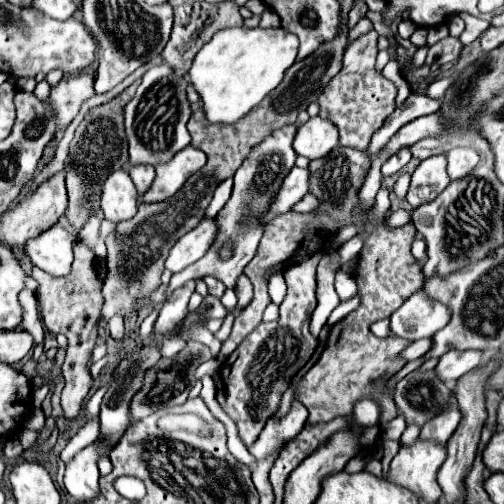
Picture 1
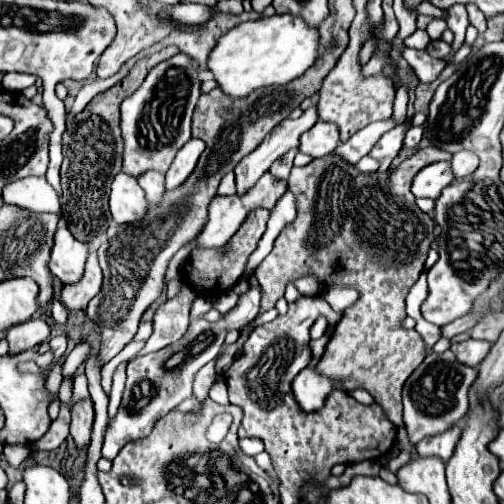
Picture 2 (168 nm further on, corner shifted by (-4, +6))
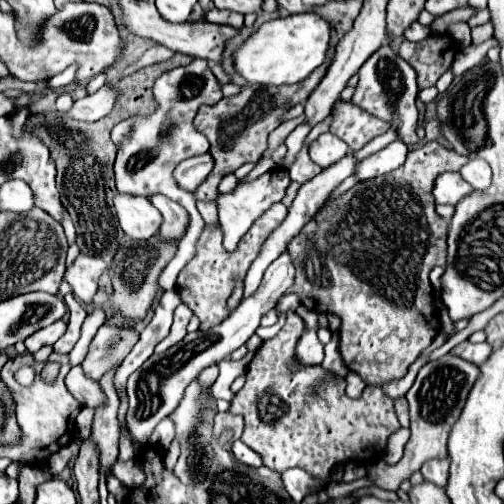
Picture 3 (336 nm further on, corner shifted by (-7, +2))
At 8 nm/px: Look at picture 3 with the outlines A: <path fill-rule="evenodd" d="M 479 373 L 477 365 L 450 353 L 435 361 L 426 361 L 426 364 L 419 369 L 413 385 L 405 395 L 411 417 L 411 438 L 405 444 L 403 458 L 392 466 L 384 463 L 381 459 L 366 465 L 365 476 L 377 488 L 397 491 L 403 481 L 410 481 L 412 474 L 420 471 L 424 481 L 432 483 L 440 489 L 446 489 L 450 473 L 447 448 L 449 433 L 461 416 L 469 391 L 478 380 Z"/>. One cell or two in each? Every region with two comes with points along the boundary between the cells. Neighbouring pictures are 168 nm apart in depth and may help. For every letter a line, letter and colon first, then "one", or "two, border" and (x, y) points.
A: two, border (447, 457), (440, 460), (437, 458), (428, 460), (420, 468), (420, 471)

